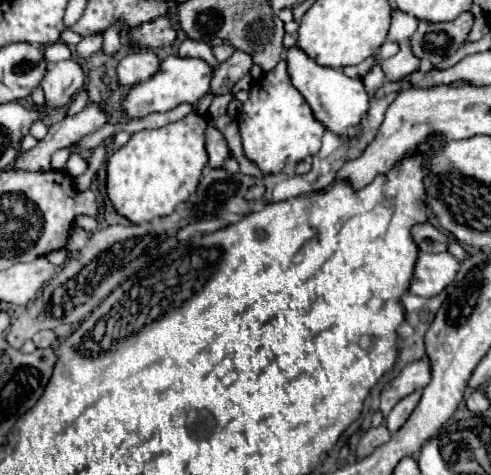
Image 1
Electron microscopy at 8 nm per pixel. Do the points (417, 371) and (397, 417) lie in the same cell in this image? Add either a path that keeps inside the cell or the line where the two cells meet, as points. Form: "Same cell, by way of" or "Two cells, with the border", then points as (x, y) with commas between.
Two cells, with the border (385, 419), (400, 400), (414, 392), (421, 391)

